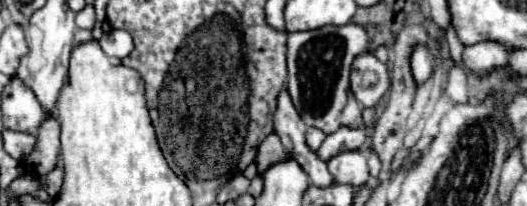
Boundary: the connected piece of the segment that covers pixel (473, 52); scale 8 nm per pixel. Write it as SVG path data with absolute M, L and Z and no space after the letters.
M481 41L475 45L467 45L463 49L463 63L477 75L489 73L493 67L507 65L509 49L497 41Z

